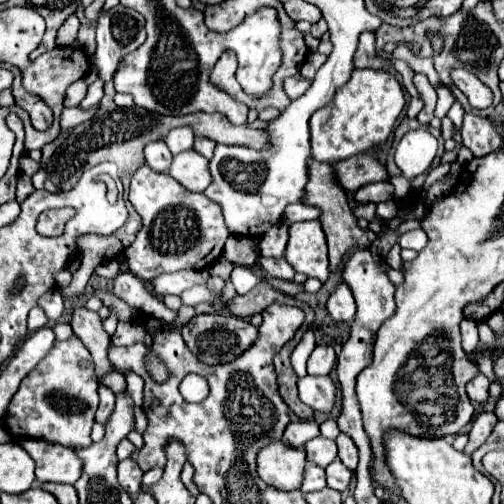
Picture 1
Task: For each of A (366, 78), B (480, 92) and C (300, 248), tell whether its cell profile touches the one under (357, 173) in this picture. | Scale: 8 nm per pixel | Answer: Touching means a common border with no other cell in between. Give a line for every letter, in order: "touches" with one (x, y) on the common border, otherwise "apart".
A: touches (350, 157)
B: apart
C: apart

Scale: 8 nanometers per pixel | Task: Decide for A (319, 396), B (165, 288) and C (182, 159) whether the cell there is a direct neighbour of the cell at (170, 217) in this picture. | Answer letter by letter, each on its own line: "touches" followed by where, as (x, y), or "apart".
A: apart
B: touches (175, 271)
C: touches (182, 184)

